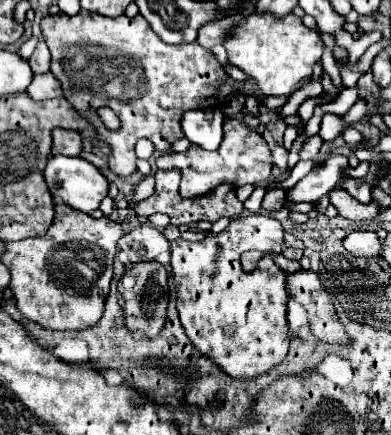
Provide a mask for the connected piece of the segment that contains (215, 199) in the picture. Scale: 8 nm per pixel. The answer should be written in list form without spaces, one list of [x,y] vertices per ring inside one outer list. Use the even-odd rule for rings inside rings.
[[[158,170],[154,174],[154,178],[156,178],[156,192],[150,198],[136,204],[136,208],[134,208],[136,216],[150,216],[150,214],[162,212],[162,214],[170,216],[170,224],[174,224],[174,226],[198,224],[202,220],[216,222],[222,216],[230,216],[230,218],[242,216],[242,202],[238,202],[236,194],[234,194],[234,186],[224,184],[218,188],[218,192],[210,192],[210,194],[200,196],[200,198],[182,198],[178,194],[178,184],[180,184],[180,172],[178,170]]]

